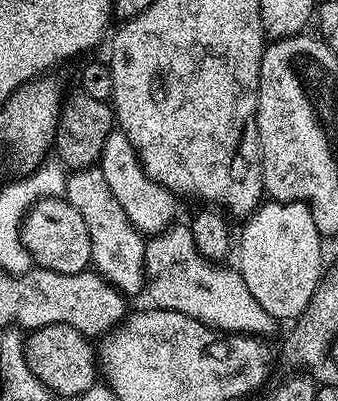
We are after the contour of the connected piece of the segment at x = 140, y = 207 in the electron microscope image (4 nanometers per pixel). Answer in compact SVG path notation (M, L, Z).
M118 130L111 131L109 138L105 138L105 146L102 154L99 155L97 166L105 174L105 182L109 182L109 190L113 190L113 198L121 202L121 210L125 210L125 218L129 218L129 222L140 234L150 238L172 227L176 219L174 216L177 197L168 188L149 178L149 174L145 174L137 150L133 150L126 134Z

